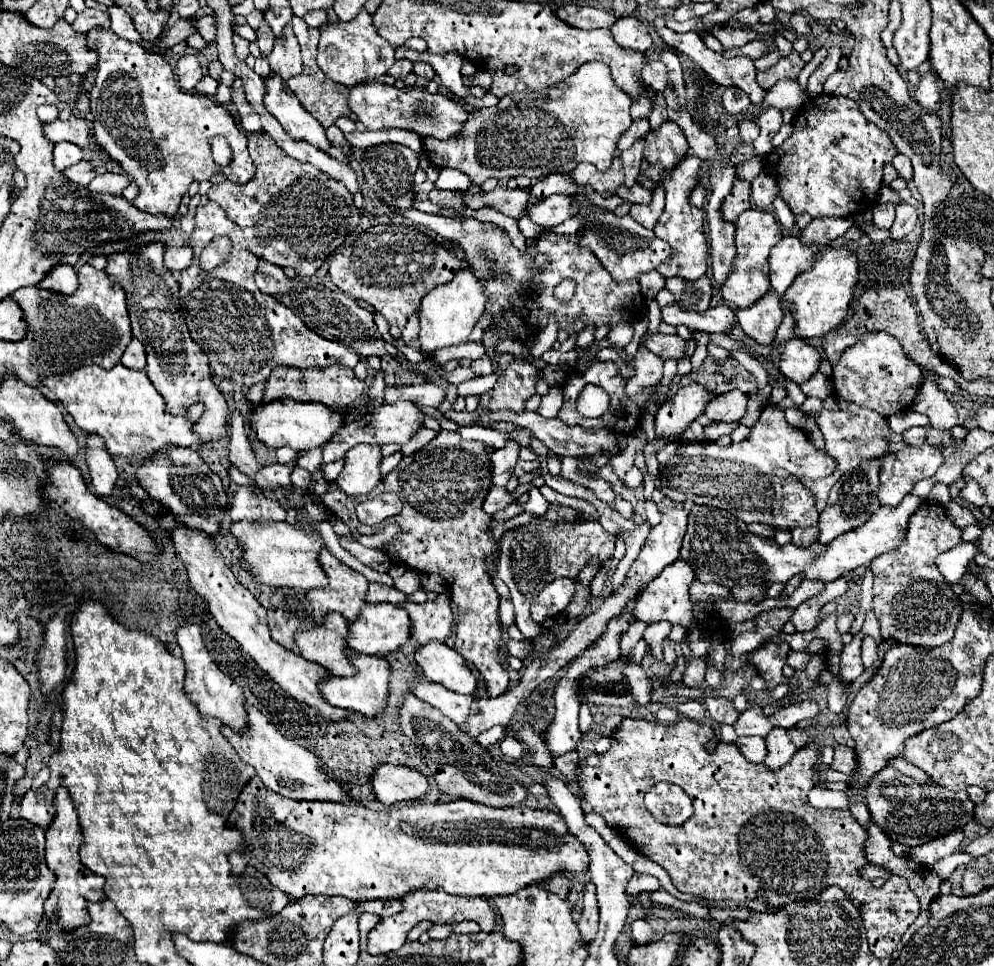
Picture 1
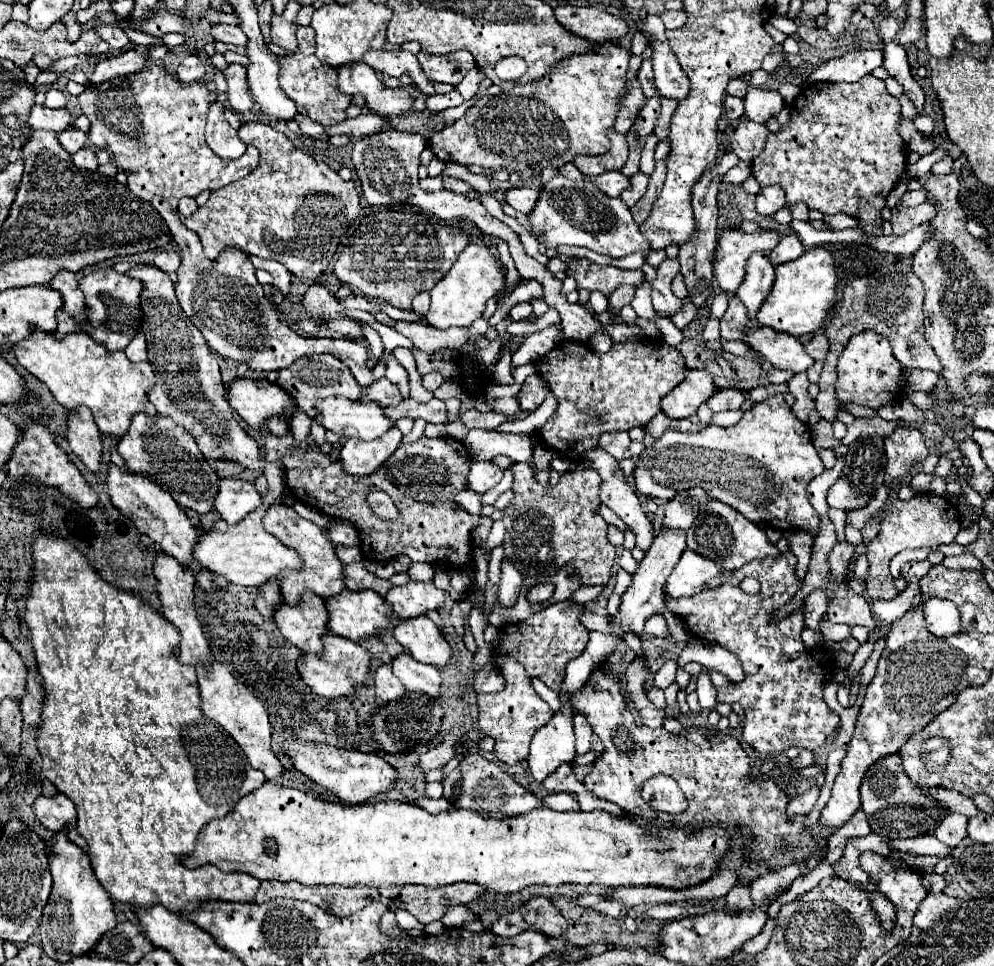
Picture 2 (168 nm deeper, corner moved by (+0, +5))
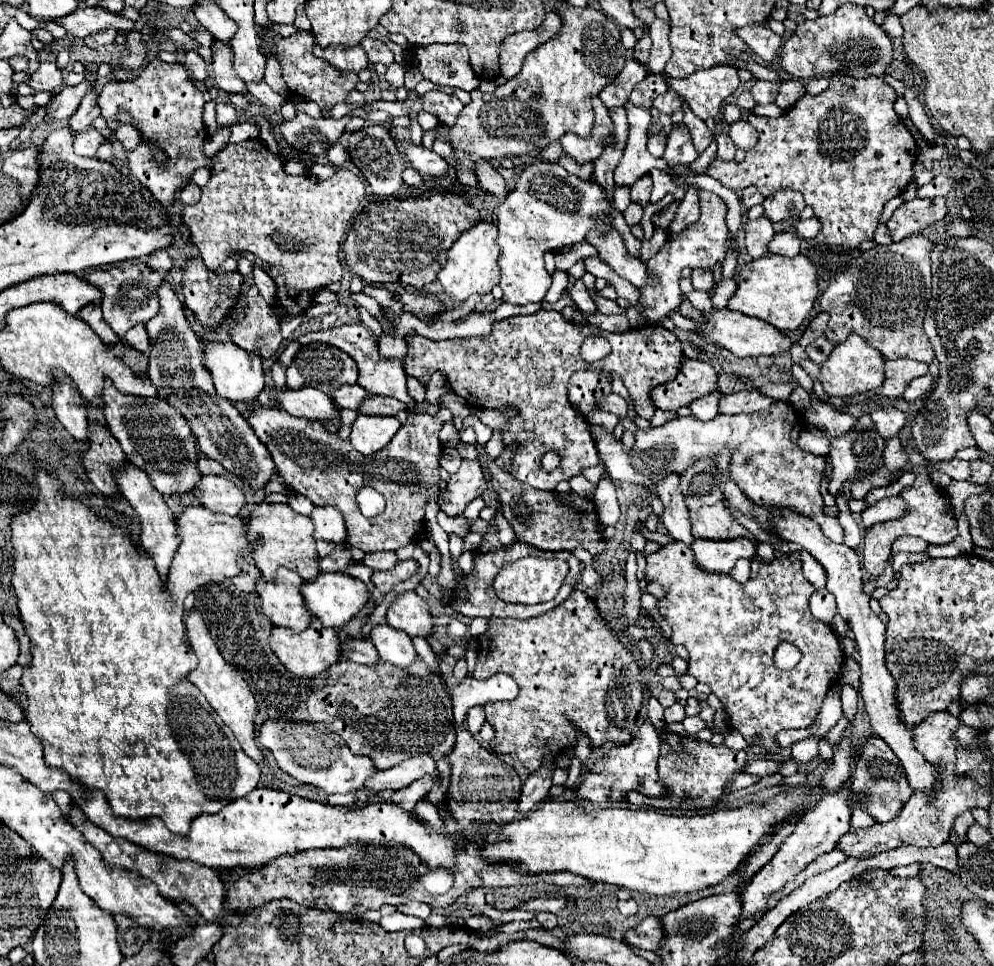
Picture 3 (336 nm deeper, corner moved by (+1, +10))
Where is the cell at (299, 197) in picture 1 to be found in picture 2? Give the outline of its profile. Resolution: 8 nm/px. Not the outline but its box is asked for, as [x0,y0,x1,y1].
[184,124,360,280]

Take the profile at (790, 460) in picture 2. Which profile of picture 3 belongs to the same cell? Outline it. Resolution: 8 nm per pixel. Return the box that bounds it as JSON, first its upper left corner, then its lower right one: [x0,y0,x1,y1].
[591,401,843,543]

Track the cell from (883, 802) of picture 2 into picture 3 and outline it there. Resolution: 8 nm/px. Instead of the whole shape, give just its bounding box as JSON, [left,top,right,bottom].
[851,735,909,823]

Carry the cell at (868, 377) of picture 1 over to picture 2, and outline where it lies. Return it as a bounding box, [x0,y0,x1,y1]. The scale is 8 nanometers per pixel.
[836,332,902,408]

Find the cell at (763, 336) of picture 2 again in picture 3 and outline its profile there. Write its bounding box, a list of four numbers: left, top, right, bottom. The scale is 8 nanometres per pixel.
[699,309,793,357]

